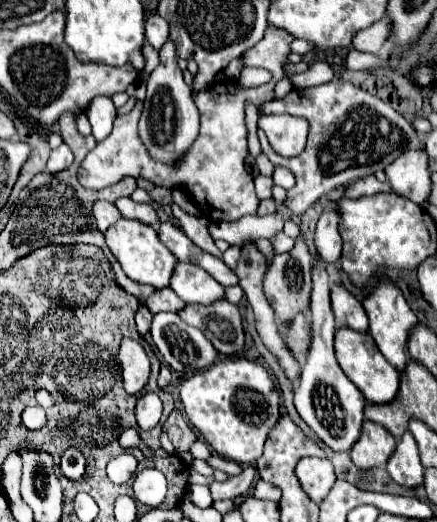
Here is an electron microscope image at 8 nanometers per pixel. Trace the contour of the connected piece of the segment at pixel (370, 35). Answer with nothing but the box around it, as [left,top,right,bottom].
[352,17,390,53]

